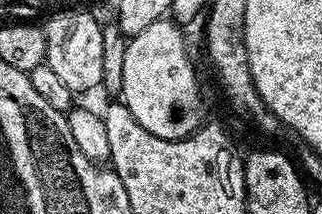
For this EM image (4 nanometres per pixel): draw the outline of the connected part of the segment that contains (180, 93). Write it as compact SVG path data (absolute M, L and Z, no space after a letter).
M171 19L149 23L145 31L128 40L121 71L122 104L129 107L133 119L137 119L145 131L170 141L188 137L204 120L203 97L199 94L199 81L182 32Z

